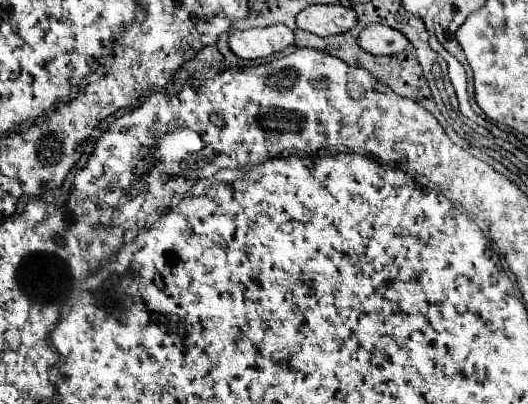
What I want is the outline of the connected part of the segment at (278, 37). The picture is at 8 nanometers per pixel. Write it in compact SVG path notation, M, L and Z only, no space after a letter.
M278 23L262 29L236 31L230 35L228 43L230 49L242 59L260 59L292 45L294 33L286 25Z

